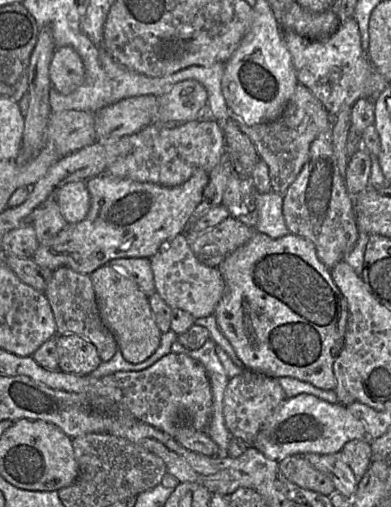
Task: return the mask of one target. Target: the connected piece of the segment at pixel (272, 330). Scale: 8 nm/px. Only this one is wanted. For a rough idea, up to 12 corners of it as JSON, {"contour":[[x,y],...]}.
{"contour":[[313,243],[217,268],[243,368],[334,390],[348,306]]}

